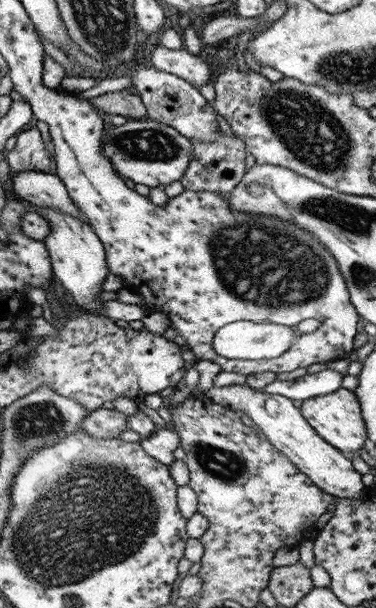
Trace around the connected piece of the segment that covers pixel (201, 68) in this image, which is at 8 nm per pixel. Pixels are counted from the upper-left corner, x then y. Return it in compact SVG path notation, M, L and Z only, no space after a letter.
M155 45L150 51L150 64L156 70L173 74L189 82L194 88L210 83L210 66L204 58L186 51L186 49L168 50L162 45Z

